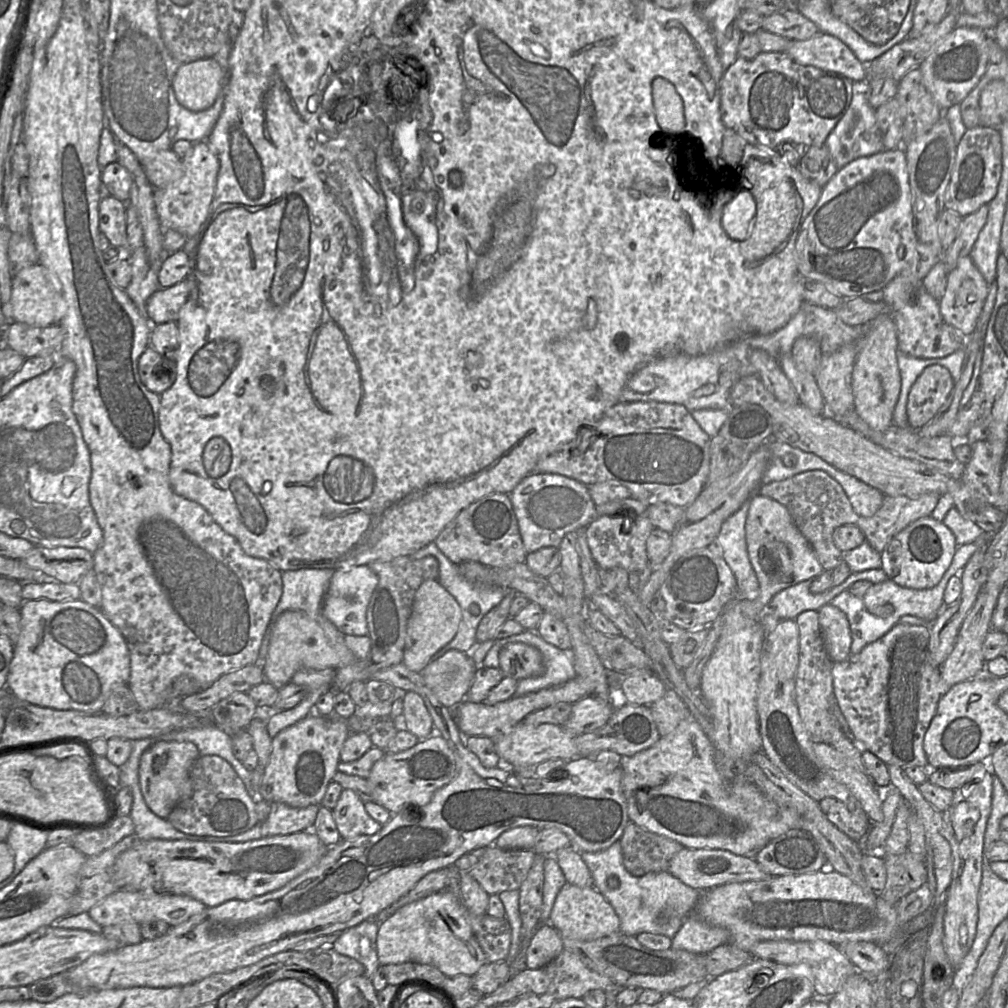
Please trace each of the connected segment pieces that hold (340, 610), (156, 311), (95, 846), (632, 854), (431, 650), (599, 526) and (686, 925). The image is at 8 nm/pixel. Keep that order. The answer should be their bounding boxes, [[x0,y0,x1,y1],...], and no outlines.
[[321,565,378,635],[145,278,191,325],[72,816,135,857],[620,821,684,876],[402,580,461,673],[585,512,654,574],[672,918,730,954]]

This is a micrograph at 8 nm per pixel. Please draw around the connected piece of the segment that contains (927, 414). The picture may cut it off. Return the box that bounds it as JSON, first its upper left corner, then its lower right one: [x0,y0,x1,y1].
[906,364,954,430]

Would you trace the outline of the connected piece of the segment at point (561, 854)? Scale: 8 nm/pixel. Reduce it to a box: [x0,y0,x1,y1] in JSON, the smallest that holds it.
[555,846,593,887]

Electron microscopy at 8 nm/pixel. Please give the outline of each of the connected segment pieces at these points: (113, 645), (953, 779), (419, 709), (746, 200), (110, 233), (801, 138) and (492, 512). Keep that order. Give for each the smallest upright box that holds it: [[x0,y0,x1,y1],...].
[[5,598,130,712],[927,762,989,790],[402,691,434,740],[721,189,756,240],[99,195,127,249],[721,51,853,149],[434,494,526,568]]

